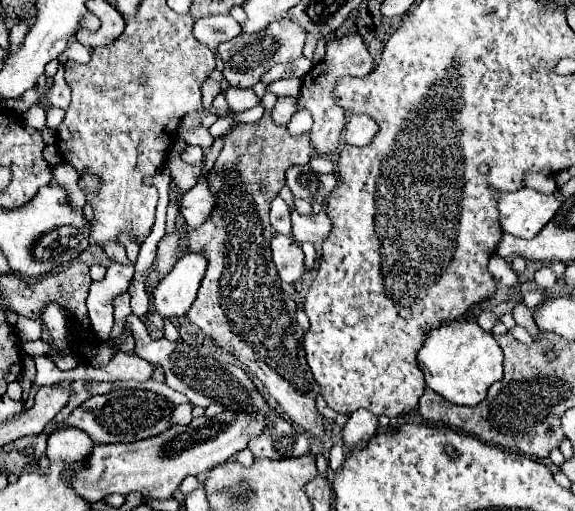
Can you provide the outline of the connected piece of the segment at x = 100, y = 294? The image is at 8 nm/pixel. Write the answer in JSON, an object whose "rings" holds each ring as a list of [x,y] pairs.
{"rings":[[[112,262],[106,278],[102,282],[94,282],[90,286],[90,294],[86,300],[88,302],[88,316],[90,316],[90,322],[92,322],[96,336],[102,342],[110,340],[110,332],[114,326],[112,300],[128,290],[128,286],[132,282],[132,274],[134,274],[134,264],[122,266],[118,262]]]}

